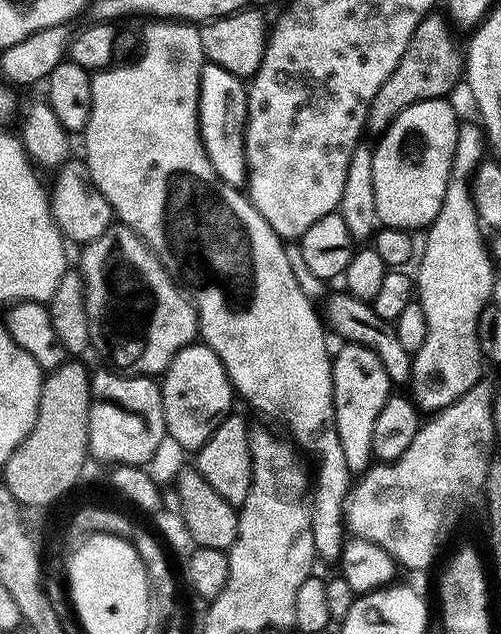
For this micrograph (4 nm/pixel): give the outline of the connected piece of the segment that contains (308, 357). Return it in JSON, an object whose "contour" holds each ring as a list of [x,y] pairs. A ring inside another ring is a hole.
{"contour":[[[152,21],[149,24],[149,27],[144,31],[144,52],[141,53],[140,59],[126,64],[125,67],[113,65],[107,71],[92,75],[92,116],[89,119],[87,130],[82,135],[84,147],[88,150],[86,162],[92,184],[100,190],[102,197],[106,197],[115,218],[119,222],[121,219],[133,231],[131,234],[135,238],[147,243],[148,248],[157,256],[164,257],[167,251],[172,254],[172,259],[176,262],[177,269],[180,270],[181,276],[179,275],[179,278],[182,283],[182,278],[184,278],[185,284],[183,283],[183,286],[186,288],[196,310],[200,313],[200,339],[211,347],[214,353],[218,353],[218,357],[230,377],[235,394],[239,398],[241,395],[258,414],[265,415],[266,418],[273,419],[276,423],[281,423],[292,434],[293,440],[291,442],[301,452],[309,451],[320,462],[320,472],[316,475],[316,487],[314,483],[314,490],[310,495],[314,545],[316,546],[317,556],[323,562],[325,559],[328,563],[339,564],[346,544],[346,512],[348,510],[348,496],[351,495],[354,486],[354,473],[350,469],[350,465],[346,465],[346,452],[342,449],[342,441],[338,437],[338,429],[336,428],[336,390],[334,389],[334,377],[332,376],[334,355],[331,350],[328,352],[329,332],[326,330],[325,320],[319,310],[316,312],[315,305],[317,304],[302,291],[302,286],[298,285],[298,280],[294,277],[287,256],[285,240],[280,239],[278,233],[274,233],[274,229],[270,229],[266,217],[262,217],[262,213],[258,213],[258,209],[243,190],[232,187],[218,177],[218,173],[206,153],[204,138],[200,132],[200,86],[202,85],[202,73],[206,66],[200,27],[179,21]]]}

